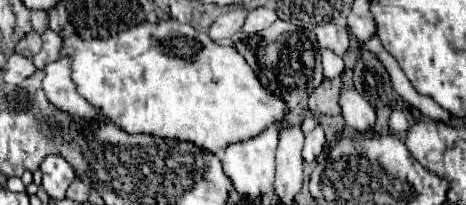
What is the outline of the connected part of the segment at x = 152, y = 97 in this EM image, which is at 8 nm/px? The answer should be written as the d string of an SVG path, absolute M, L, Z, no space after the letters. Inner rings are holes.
M161 20L157 24L141 22L141 26L131 26L105 40L63 38L61 58L71 60L71 80L77 92L99 110L101 118L111 120L129 134L177 138L217 154L229 144L249 140L269 124L283 120L285 102L265 92L245 58L233 46L219 46L205 32L197 32L193 26L179 24L177 20Z

